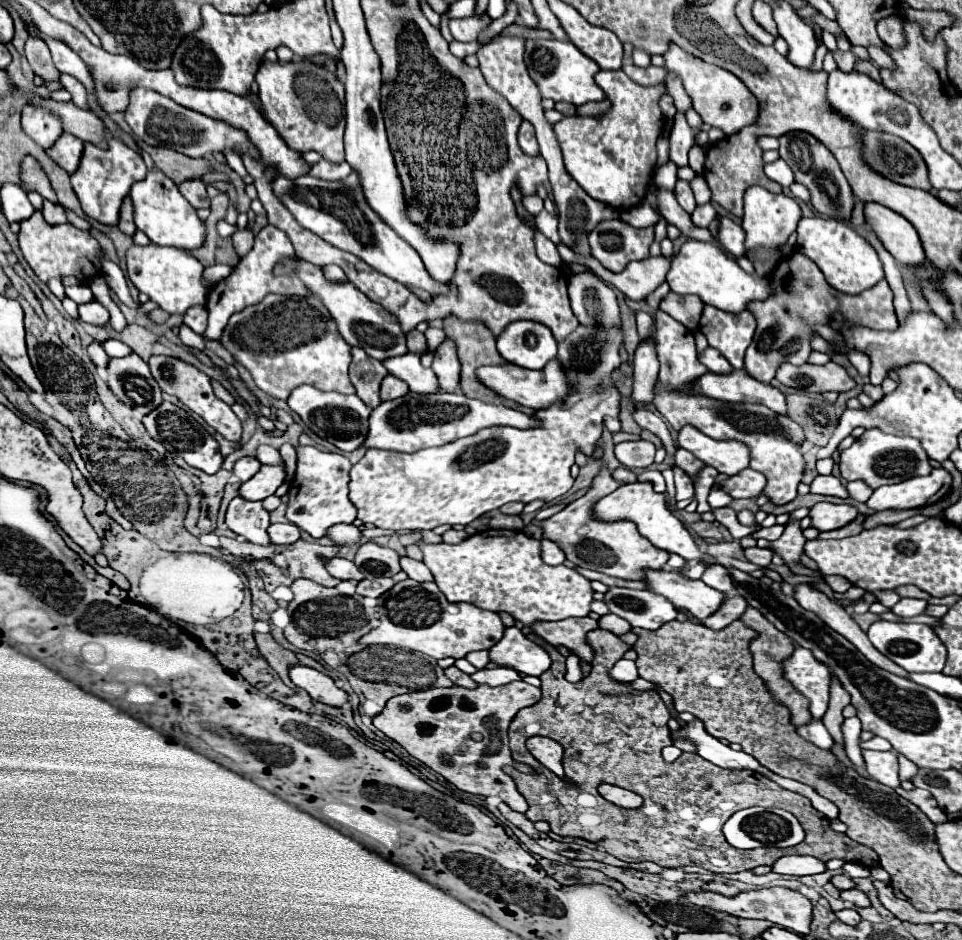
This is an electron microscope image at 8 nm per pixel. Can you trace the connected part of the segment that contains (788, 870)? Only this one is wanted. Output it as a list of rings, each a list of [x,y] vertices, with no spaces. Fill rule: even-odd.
[[[781,856],[773,864],[773,872],[789,874],[789,876],[805,876],[805,874],[821,874],[825,872],[825,864],[813,856]]]

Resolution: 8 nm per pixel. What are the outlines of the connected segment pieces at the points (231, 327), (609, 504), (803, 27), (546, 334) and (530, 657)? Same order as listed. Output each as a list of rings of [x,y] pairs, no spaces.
[[[267,294],[259,304],[233,314],[219,342],[251,372],[255,384],[273,398],[287,400],[291,390],[301,384],[311,384],[319,390],[335,390],[339,394],[355,394],[347,376],[351,346],[337,332],[337,326],[321,300],[311,294]]]
[[[643,482],[623,484],[615,492],[601,498],[593,510],[595,510],[595,518],[601,518],[601,520],[631,520],[631,522],[635,522],[639,528],[639,534],[645,536],[653,546],[663,548],[667,552],[675,552],[685,560],[703,560],[707,564],[717,562],[715,558],[699,552],[689,530],[669,512],[669,508],[665,504],[665,496],[655,492],[651,484],[643,484]]]
[[[779,2],[773,8],[773,16],[779,26],[779,36],[785,38],[785,42],[789,44],[789,62],[799,68],[811,68],[819,44],[813,28],[787,2]]]
[[[519,320],[505,328],[497,338],[499,354],[517,366],[529,370],[541,370],[557,356],[557,340],[545,324],[531,320]]]
[[[505,628],[503,638],[489,650],[491,662],[509,666],[521,674],[539,676],[551,666],[549,654],[535,642],[531,642],[519,628]]]

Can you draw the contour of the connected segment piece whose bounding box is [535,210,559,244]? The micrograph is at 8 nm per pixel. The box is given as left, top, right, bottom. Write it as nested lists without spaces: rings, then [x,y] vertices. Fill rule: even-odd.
[[[543,210],[541,214],[535,216],[535,222],[537,222],[537,228],[549,238],[553,240],[555,244],[559,244],[559,234],[557,234],[557,218],[551,216],[547,210]]]

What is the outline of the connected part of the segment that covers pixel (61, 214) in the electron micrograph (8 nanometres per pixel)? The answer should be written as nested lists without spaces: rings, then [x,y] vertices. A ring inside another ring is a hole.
[[[43,200],[43,216],[49,224],[65,224],[67,222],[67,210],[61,204]]]

